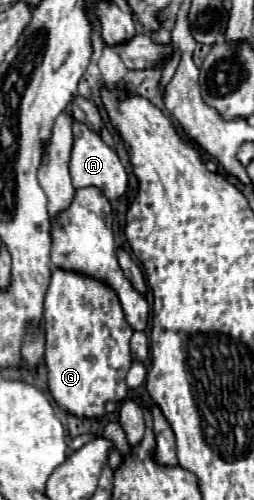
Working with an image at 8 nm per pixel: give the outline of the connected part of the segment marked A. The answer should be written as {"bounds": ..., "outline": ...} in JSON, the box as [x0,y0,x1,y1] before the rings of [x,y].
{"bounds":[69,122,127,200],"outline":[[[73,122],[73,152],[71,152],[71,162],[69,162],[69,172],[75,188],[85,188],[85,186],[97,186],[101,192],[109,198],[115,200],[125,194],[127,190],[127,172],[123,164],[119,162],[119,156],[113,148],[109,148],[101,136],[87,128],[83,122]]]}

